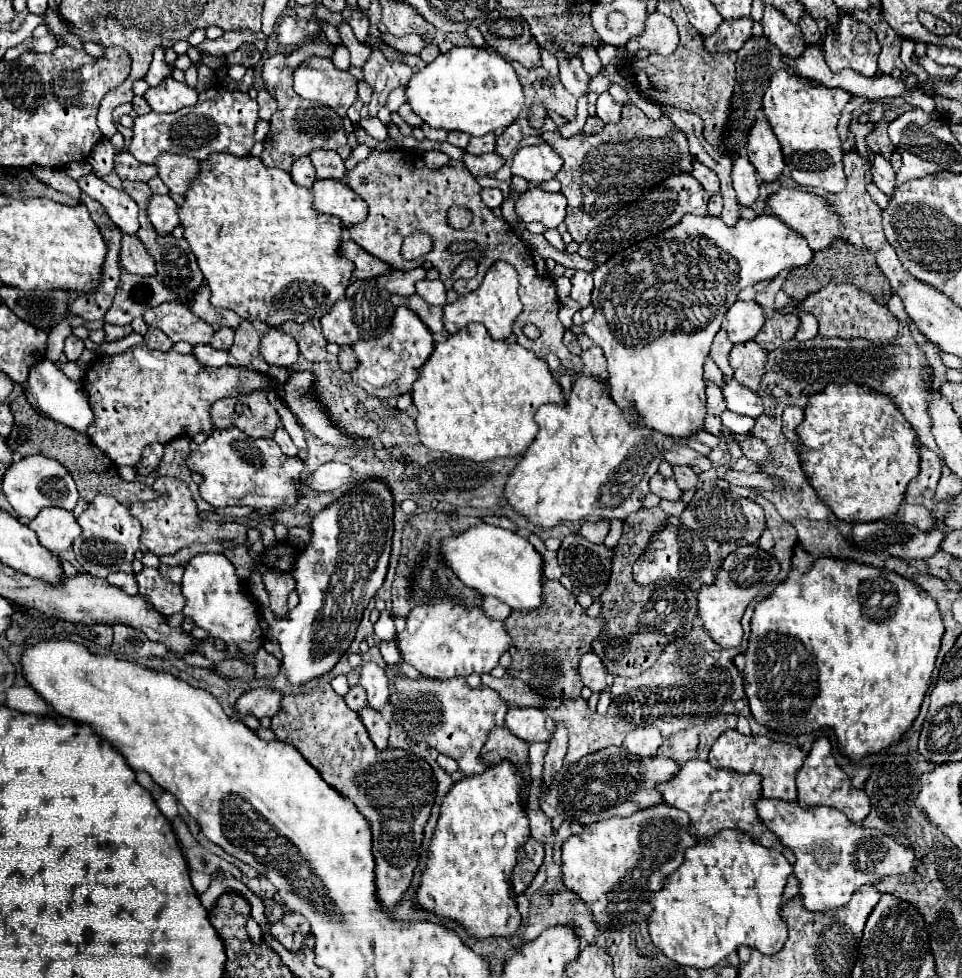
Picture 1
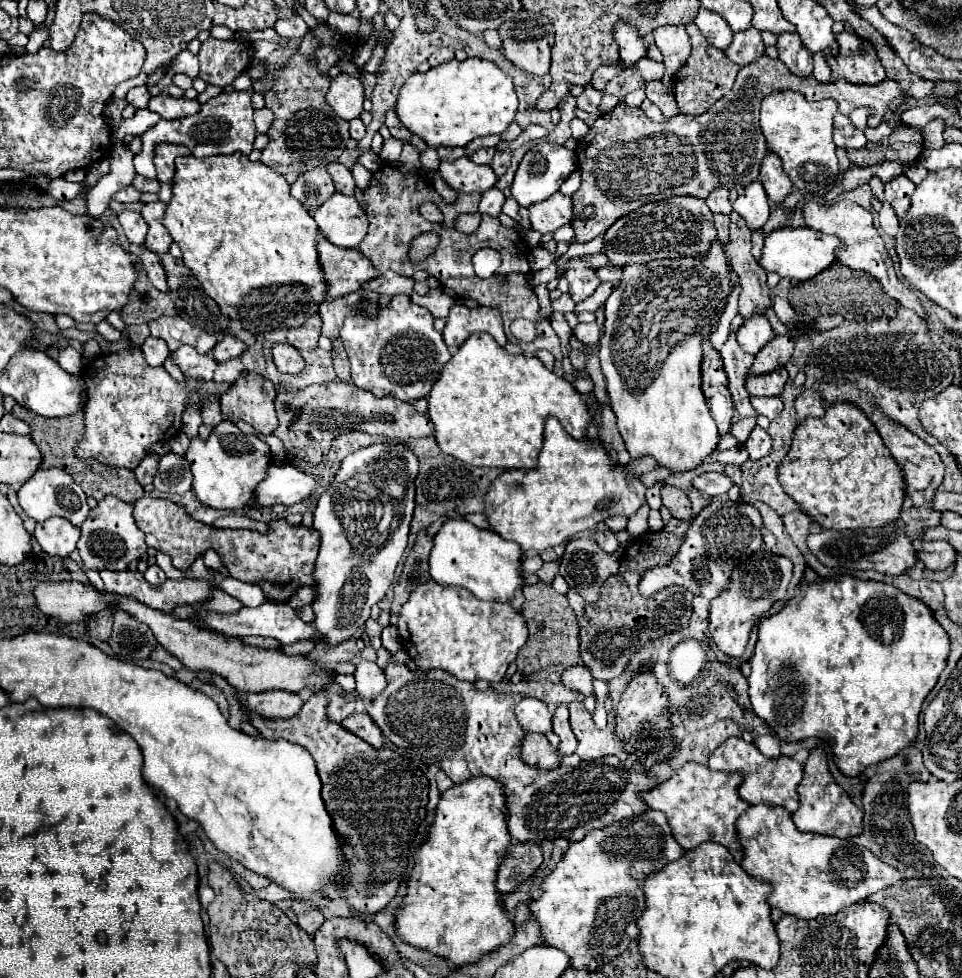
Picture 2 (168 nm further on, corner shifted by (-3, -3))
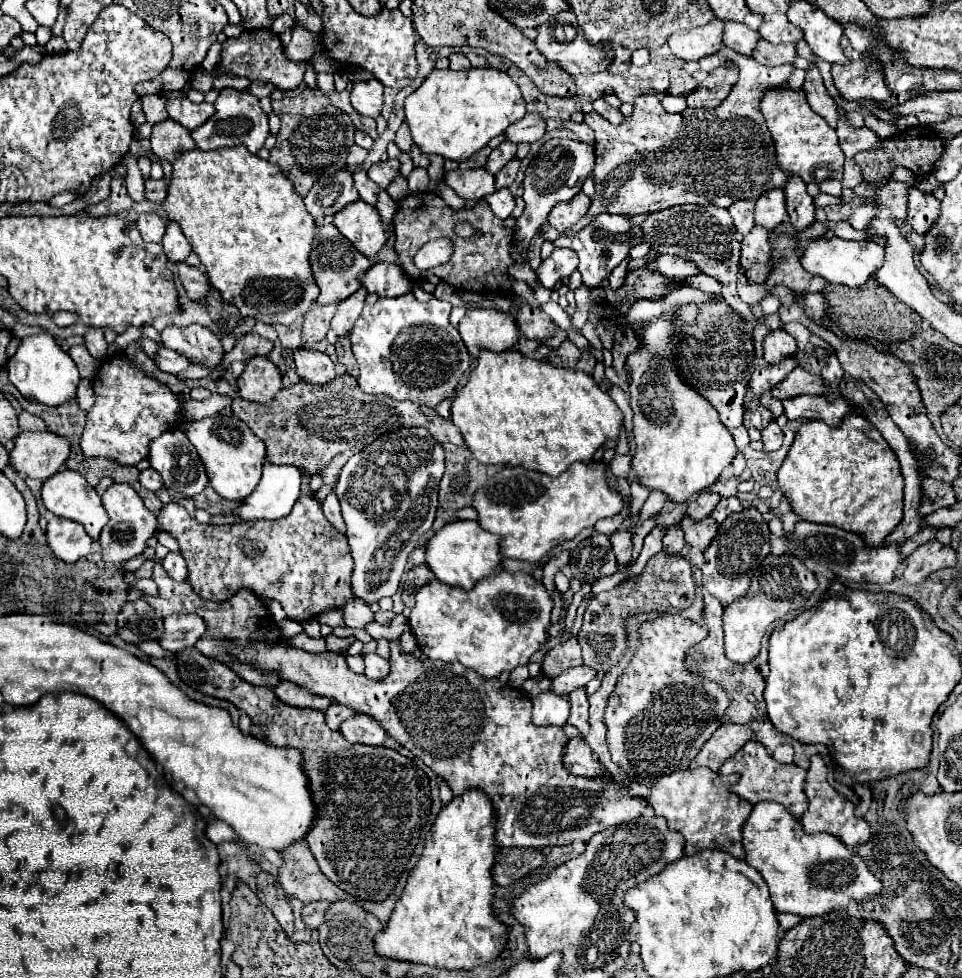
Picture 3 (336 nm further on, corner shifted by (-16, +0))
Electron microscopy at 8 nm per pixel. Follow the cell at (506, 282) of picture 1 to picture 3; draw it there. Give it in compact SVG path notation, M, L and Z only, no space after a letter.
M482 307L468 309L466 317L458 325L458 331L472 357L478 357L480 349L512 349L520 337L512 313Z

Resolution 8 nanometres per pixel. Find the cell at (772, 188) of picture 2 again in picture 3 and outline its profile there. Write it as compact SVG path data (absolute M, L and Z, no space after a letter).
M788 175L788 185L784 185L786 195L786 207L792 221L792 227L796 231L806 229L814 223L814 201L806 191L806 183L800 181L800 177Z

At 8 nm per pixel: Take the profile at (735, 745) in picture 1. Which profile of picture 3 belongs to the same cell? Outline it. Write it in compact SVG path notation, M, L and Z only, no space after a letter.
M748 741L738 755L730 757L728 761L724 761L724 765L718 769L720 775L730 775L730 773L740 773L740 781L734 783L730 789L732 793L740 795L742 799L750 801L750 803L760 803L760 801L776 801L780 805L784 805L794 817L800 817L806 809L808 809L808 799L804 793L804 781L806 781L806 769L798 767L798 765L782 765L778 761L774 761L768 751L764 749L762 743L758 741Z

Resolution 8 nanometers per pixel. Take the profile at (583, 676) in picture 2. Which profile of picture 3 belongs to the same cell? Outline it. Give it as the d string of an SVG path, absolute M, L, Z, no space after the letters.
M586 665L566 669L556 679L552 679L552 691L558 695L570 693L578 687L586 687L586 683L592 681L594 677L596 677L596 671L592 667L586 667Z

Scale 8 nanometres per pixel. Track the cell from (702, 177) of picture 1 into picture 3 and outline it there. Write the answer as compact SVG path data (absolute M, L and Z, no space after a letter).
M734 201L728 207L728 213L732 215L732 221L742 235L750 233L754 227L754 201Z

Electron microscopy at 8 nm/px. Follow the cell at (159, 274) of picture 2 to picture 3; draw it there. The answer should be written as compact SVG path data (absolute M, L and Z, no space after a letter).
M176 263L176 267L178 267L178 279L180 279L182 287L186 289L186 295L192 301L200 301L208 291L206 275L200 269L190 267L186 263Z

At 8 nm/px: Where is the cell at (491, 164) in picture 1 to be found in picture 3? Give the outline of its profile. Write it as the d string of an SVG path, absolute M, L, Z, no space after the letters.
M484 167L478 169L456 169L444 173L446 185L450 185L462 199L472 199L478 201L482 197L488 197L490 193L496 191L494 187L494 175L488 173Z

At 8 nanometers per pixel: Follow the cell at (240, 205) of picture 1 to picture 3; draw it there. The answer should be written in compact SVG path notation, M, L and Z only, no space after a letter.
M244 147L184 151L172 167L174 171L168 185L168 197L162 207L166 217L182 227L192 251L206 267L212 287L220 291L224 301L236 305L244 317L254 317L266 325L292 325L298 317L306 315L320 293L318 285L312 281L310 269L316 223L306 211L292 181L284 177L280 167L248 153Z

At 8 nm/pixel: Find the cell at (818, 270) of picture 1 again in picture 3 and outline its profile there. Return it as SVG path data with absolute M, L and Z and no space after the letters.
M874 277L868 279L862 289L848 289L846 285L826 285L824 299L828 301L828 317L836 323L840 331L848 337L864 339L866 335L878 339L882 345L904 341L922 329L922 317L908 305L898 301L888 289L884 289Z

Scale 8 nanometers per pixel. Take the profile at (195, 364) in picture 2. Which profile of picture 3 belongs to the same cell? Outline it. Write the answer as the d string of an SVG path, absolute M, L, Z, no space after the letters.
M162 347L162 349L158 351L156 363L158 363L158 367L160 367L162 371L172 373L172 375L178 375L178 373L186 371L186 369L192 365L184 355L180 355L180 353L176 353L176 351L170 351L170 349L166 349L166 347Z

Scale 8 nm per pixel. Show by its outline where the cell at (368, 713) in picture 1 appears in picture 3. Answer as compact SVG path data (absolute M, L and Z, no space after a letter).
M354 715L346 719L340 725L340 733L350 741L350 743L364 743L364 745L384 745L386 733L376 723L374 717L368 715Z

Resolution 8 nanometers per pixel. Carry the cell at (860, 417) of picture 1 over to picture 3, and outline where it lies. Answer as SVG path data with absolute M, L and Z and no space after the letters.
M852 413L840 421L836 429L824 421L806 421L788 451L786 461L778 469L778 483L784 489L792 511L812 523L834 525L844 531L852 531L864 537L868 547L878 547L902 521L902 499L904 499L904 477L900 473L898 459L880 431L862 415Z

